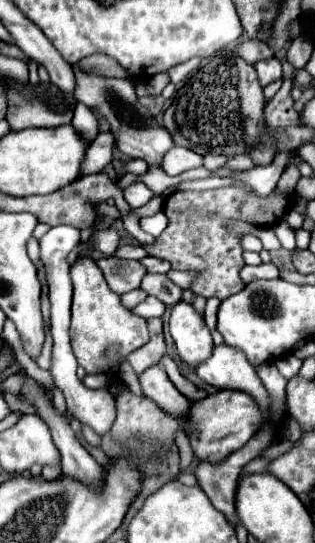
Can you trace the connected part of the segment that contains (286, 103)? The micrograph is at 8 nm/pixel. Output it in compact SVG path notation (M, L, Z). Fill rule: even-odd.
M284 77L282 79L282 87L280 91L268 101L266 105L266 123L268 127L276 129L276 127L286 127L286 125L298 125L298 113L294 111L294 99L290 97L290 89L292 89L292 79Z

